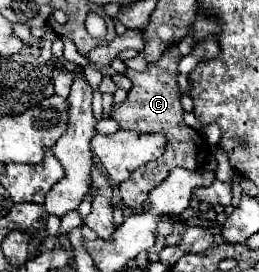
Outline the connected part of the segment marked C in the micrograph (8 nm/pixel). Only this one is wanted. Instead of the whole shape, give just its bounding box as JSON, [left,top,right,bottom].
[110,44,208,210]

